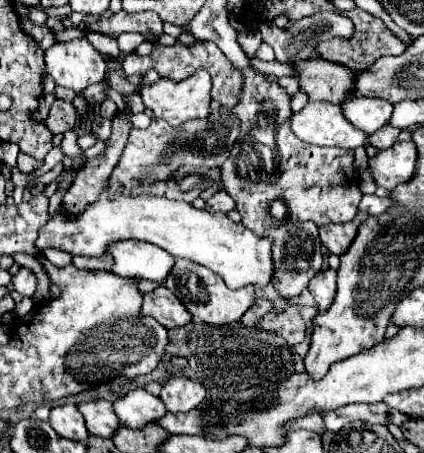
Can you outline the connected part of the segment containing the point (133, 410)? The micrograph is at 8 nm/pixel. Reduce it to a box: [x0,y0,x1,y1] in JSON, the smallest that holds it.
[114,388,166,428]

